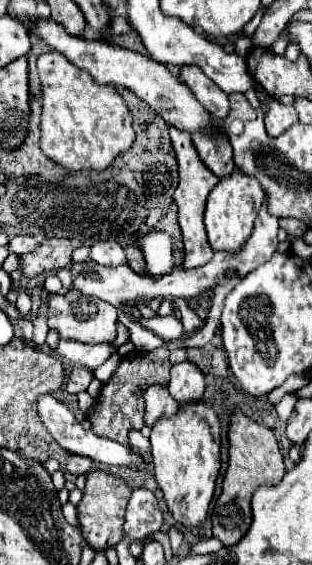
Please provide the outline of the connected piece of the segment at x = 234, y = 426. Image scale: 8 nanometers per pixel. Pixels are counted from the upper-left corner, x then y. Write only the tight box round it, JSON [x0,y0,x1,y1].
[213,412,285,546]

